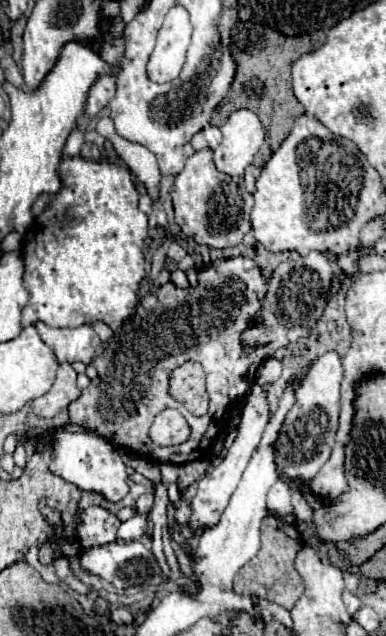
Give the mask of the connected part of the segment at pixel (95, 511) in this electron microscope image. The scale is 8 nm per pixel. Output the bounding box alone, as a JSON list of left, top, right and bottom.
[76,506,120,548]

